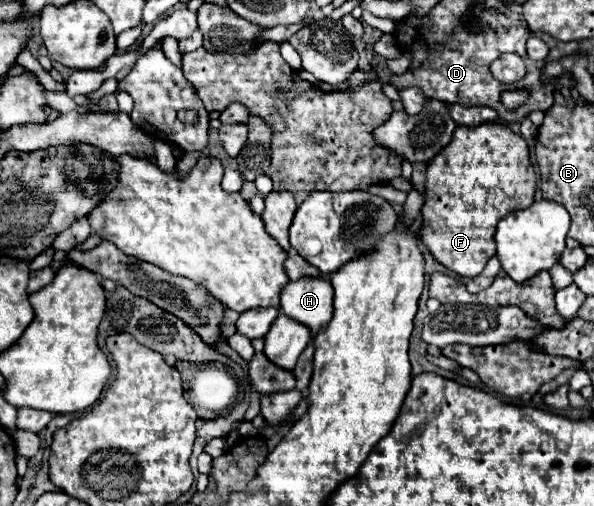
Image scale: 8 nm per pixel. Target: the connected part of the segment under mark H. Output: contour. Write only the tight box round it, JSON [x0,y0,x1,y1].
[280,277,334,335]

